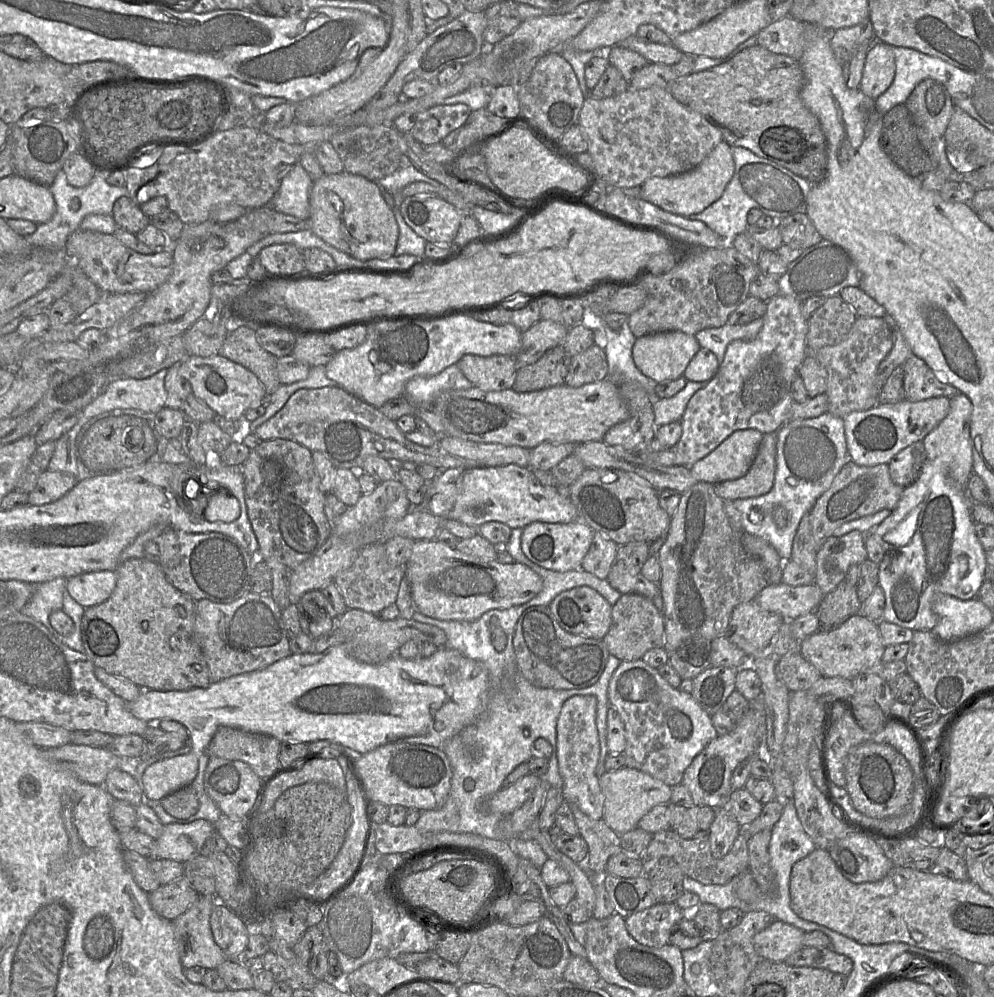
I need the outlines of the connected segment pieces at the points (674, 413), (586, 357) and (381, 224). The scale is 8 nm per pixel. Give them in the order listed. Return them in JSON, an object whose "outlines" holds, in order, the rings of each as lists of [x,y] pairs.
{"outlines":[[[[688,381],[685,387],[673,397],[655,399],[652,405],[655,427],[658,428],[669,423],[680,421],[691,397],[708,383],[709,381]]],[[[593,344],[571,358],[564,384],[576,388],[605,378],[608,378],[607,357],[602,348]]],[[[342,171],[324,174],[310,190],[311,230],[334,248],[358,260],[387,259],[394,255],[399,228],[383,189],[377,182]]]]}

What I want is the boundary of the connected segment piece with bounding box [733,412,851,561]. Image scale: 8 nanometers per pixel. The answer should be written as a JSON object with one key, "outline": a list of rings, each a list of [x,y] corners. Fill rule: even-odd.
{"outline":[[[829,412],[817,418],[786,422],[778,429],[776,435],[776,470],[772,489],[761,496],[735,499],[733,504],[741,513],[741,532],[767,540],[777,550],[778,554],[787,561],[791,559],[793,540],[802,517],[812,510],[817,499],[829,489],[837,474],[851,460],[851,457],[846,444],[844,420]],[[778,506],[785,507],[789,513],[789,521],[783,528],[778,527],[773,518],[773,510]]]}

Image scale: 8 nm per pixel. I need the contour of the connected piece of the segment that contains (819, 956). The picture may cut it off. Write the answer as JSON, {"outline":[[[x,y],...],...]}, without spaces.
{"outline":[[[802,947],[784,962],[793,967],[827,969],[843,976],[848,976],[853,969],[852,960],[835,952],[831,947]]]}

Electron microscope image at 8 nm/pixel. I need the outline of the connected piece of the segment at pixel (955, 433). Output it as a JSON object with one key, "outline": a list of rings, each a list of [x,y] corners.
{"outline":[[[959,392],[950,398],[947,416],[923,439],[927,459],[941,472],[949,484],[967,492],[970,475],[973,473],[973,458],[970,438],[972,403],[967,395]]]}

